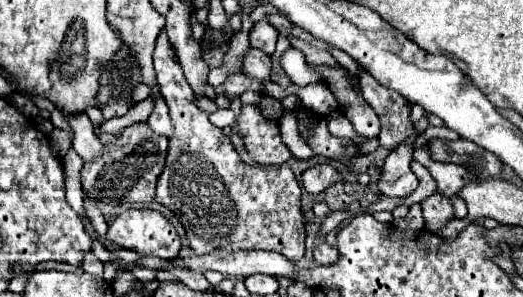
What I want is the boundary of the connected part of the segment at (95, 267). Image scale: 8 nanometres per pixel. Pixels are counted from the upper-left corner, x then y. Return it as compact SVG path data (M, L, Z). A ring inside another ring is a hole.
M87 251L85 257L83 257L83 263L81 263L81 269L87 271L87 273L91 273L91 275L103 277L103 269L105 269L105 267L103 267L103 263L95 257L93 251Z

